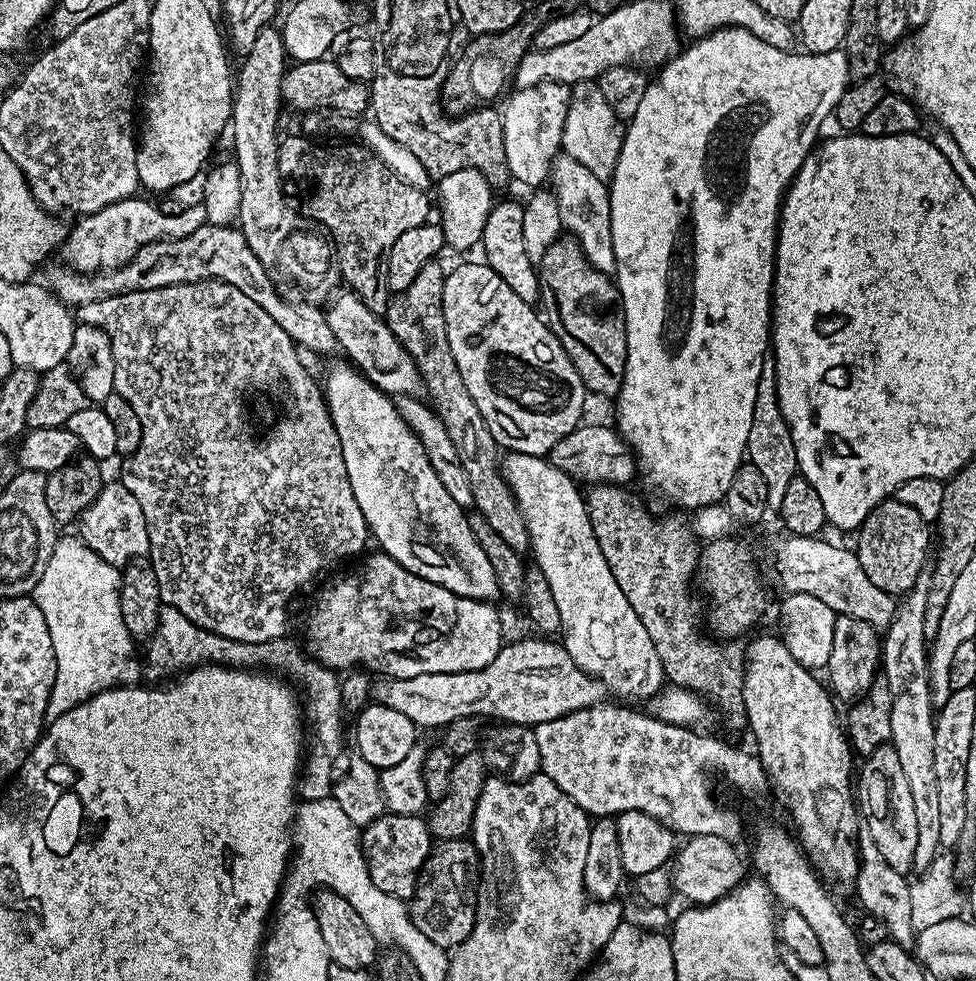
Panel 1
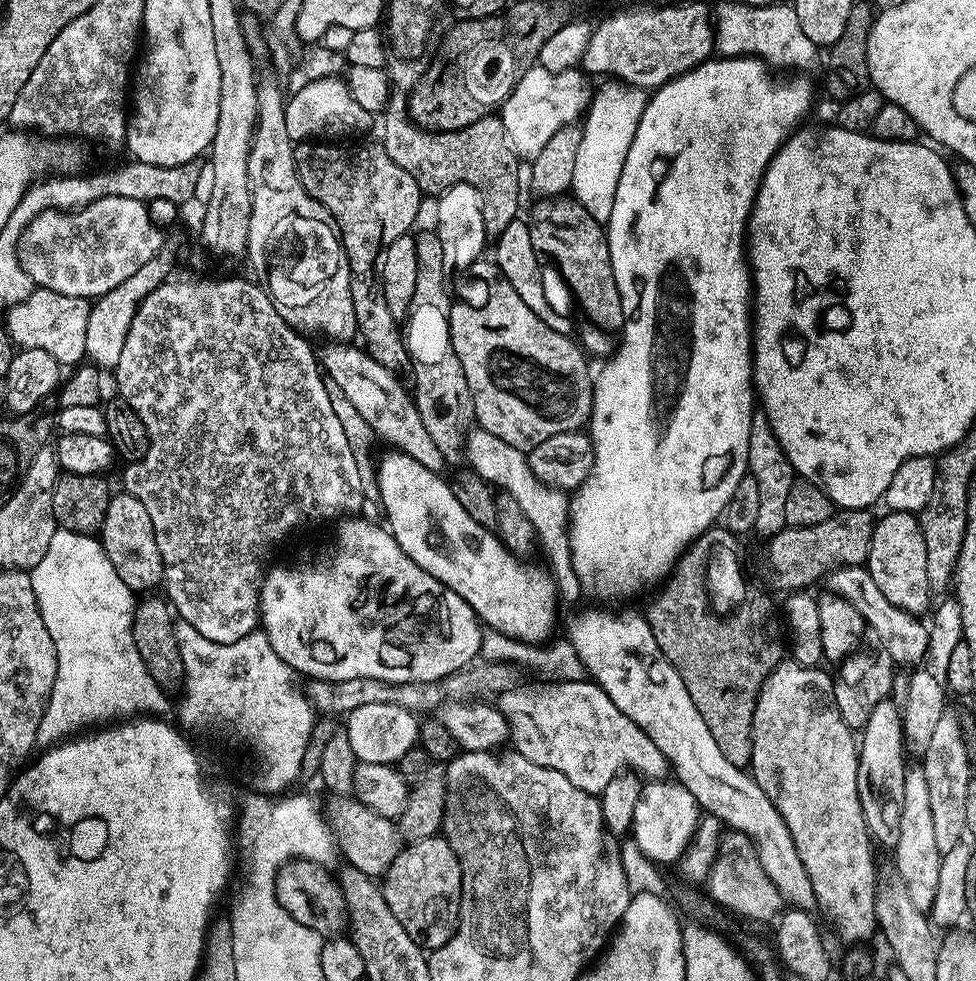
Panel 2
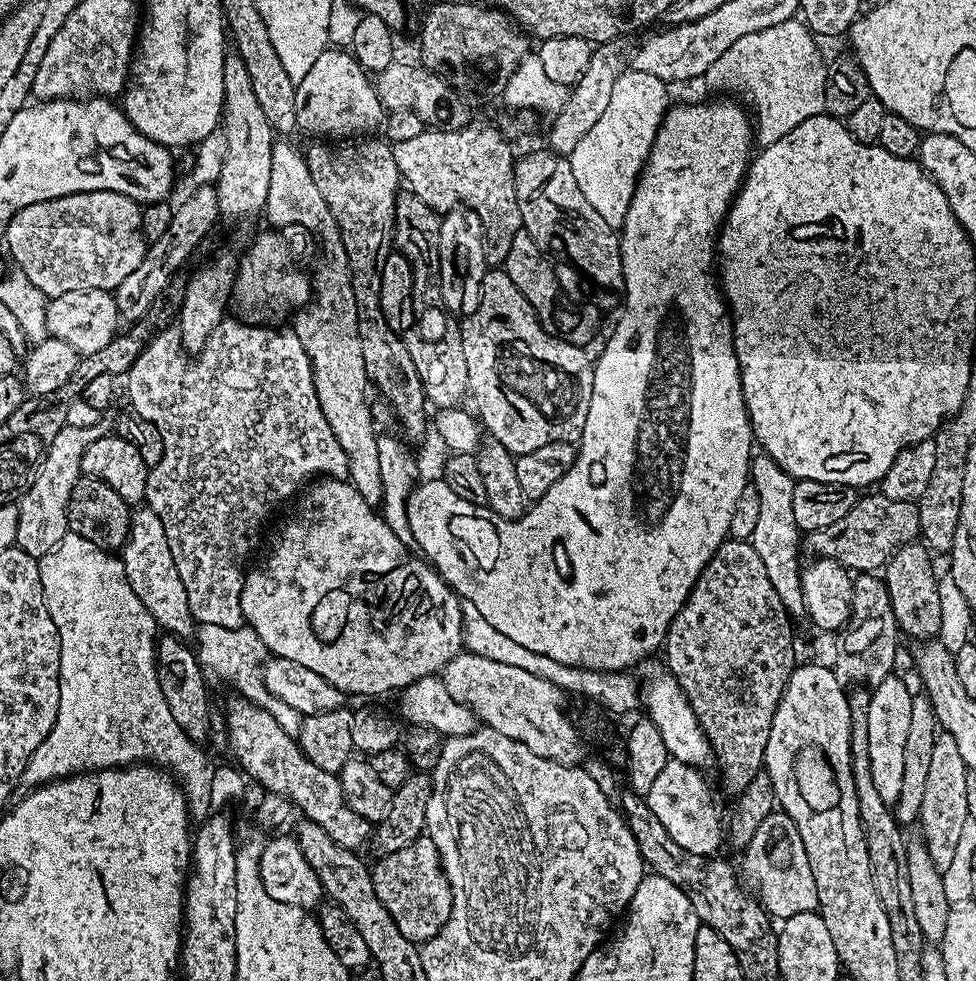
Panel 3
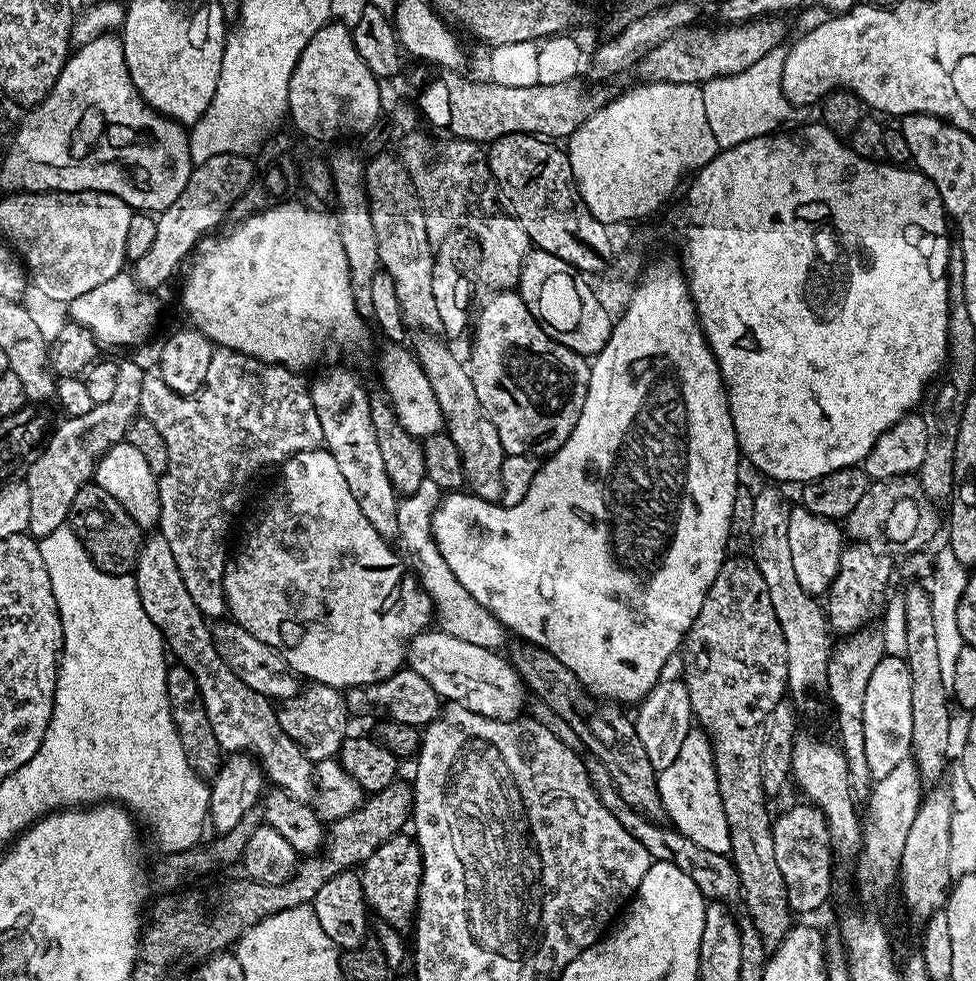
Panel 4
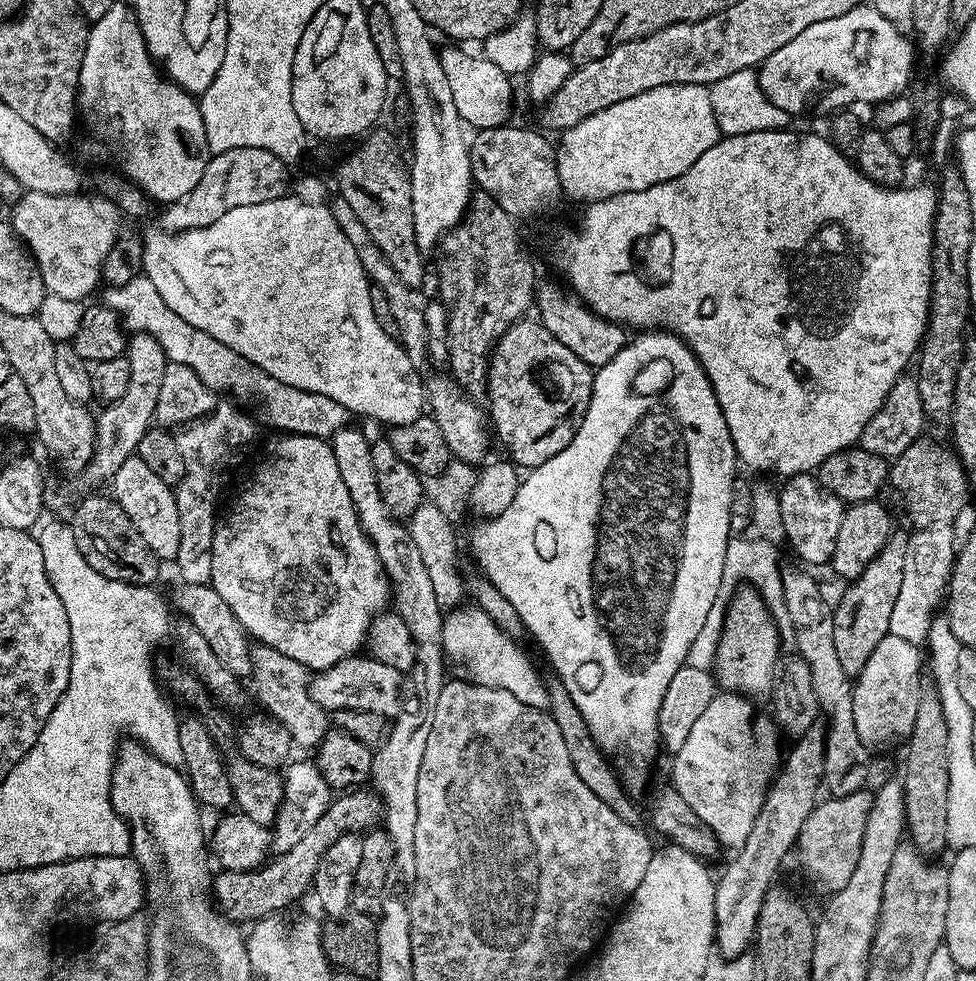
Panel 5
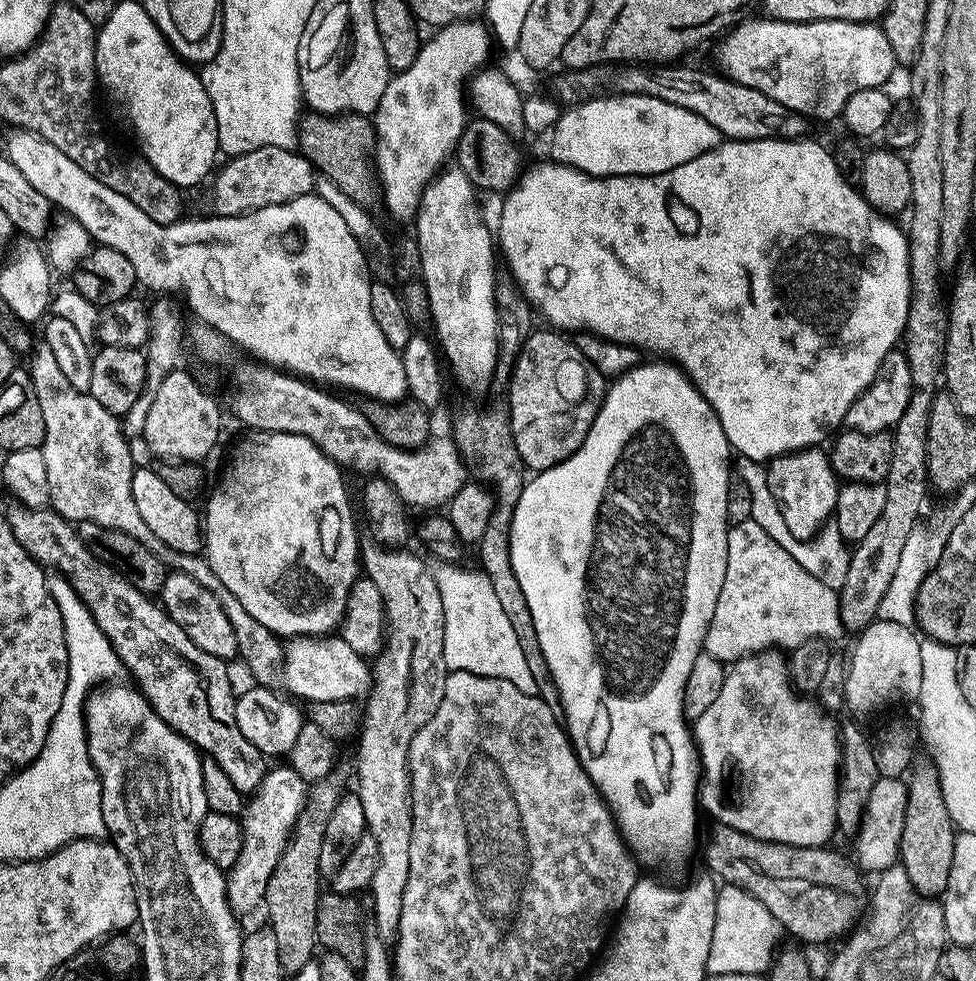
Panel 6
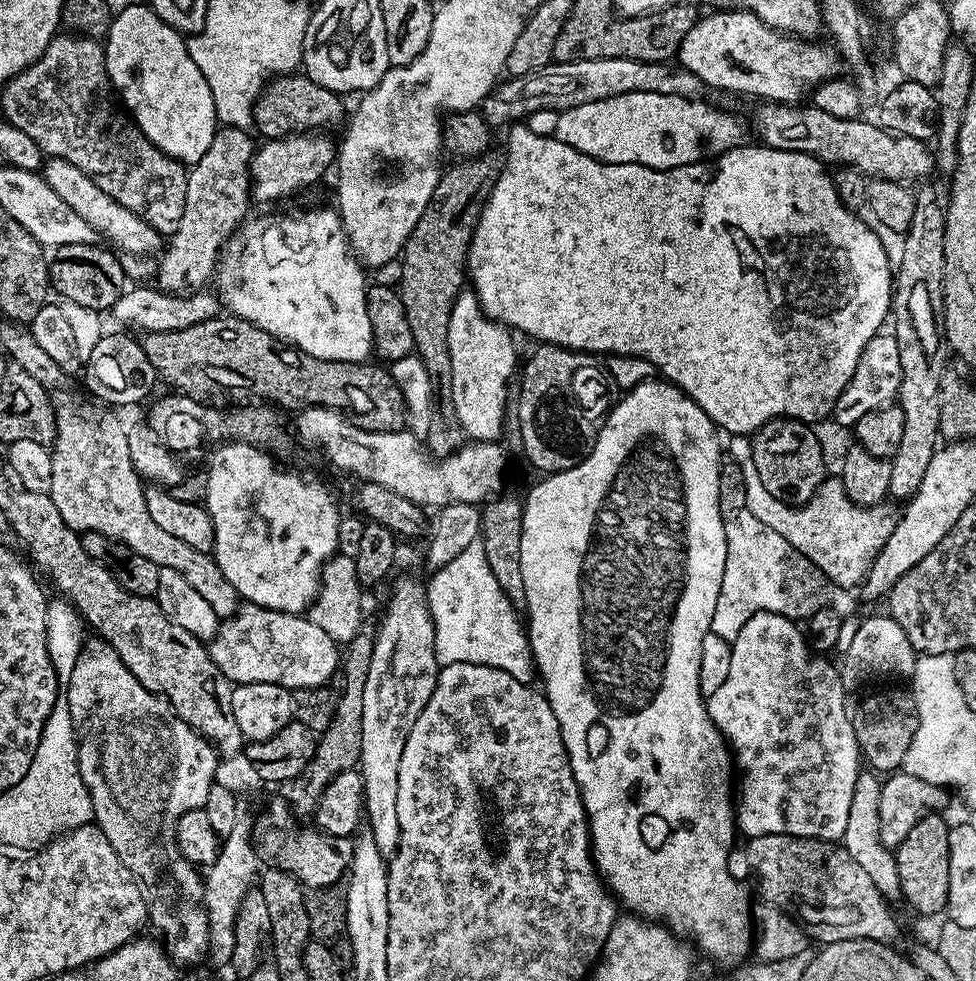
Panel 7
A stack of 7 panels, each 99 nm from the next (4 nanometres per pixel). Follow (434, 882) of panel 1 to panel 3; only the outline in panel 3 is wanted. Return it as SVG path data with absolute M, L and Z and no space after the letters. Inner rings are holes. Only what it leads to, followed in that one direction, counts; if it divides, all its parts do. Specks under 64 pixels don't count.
M427 834L420 835L400 850L377 859L375 864L371 869L374 891L403 937L419 946L437 936L452 913L452 887L432 839Z

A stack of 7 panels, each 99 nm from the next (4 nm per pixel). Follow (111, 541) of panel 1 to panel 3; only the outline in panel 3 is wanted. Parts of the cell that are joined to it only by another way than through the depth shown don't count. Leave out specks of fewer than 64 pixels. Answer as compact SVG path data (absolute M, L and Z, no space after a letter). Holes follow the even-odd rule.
M140 506L131 513L122 559L130 590L138 594L138 602L142 602L155 618L157 629L170 636L191 637L194 621L190 602L186 602L186 586L182 586L182 578L178 578L178 566L174 566L174 554L170 554L170 546L166 542L166 530L162 530L162 522L152 508Z

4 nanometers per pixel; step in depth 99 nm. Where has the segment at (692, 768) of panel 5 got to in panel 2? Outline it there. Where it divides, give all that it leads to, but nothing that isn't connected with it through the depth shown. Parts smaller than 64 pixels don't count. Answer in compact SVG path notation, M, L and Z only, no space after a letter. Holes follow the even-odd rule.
M668 778L653 780L641 787L638 806L634 806L630 836L636 840L642 854L657 866L672 866L687 850L701 817L702 809L694 794L690 794L683 784Z

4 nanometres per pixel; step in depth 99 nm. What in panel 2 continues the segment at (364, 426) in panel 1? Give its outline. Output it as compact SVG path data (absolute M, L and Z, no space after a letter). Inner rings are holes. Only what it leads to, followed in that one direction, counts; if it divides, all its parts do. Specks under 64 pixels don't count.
M388 450L386 452L388 452L388 453L386 453L384 457L382 457L382 458L381 458L381 456L379 457L378 467L376 469L377 482L378 482L378 486L380 487L380 496L379 496L378 500L379 500L380 504L384 503L384 512L386 515L388 515L388 521L386 521L386 527L387 527L388 531L391 532L392 537L395 538L395 540L398 542L398 546L402 546L402 550L405 552L405 554L408 555L409 558L411 558L411 560L414 561L414 563L416 563L418 566L422 566L422 570L426 570L426 574L430 574L434 578L438 578L438 582L442 582L450 590L454 590L454 594L458 594L460 597L462 597L463 600L465 600L465 602L475 610L477 617L479 617L479 619L481 621L483 621L483 623L485 625L487 625L487 627L489 629L496 629L497 631L501 632L504 635L512 636L515 639L524 640L528 644L543 645L545 643L545 641L547 641L549 639L549 637L551 637L553 635L553 633L551 634L551 632L554 631L556 628L556 602L558 603L558 591L557 591L556 582L553 580L553 577L551 575L549 575L549 573L547 571L545 571L544 568L543 568L543 570L545 573L543 572L542 569L535 568L534 565L528 564L528 563L532 563L532 562L525 562L523 559L521 559L521 557L515 556L510 551L510 549L507 548L506 545L503 544L503 542L500 540L500 537L498 537L497 533L495 531L493 531L493 529L483 528L483 526L481 526L478 522L474 522L474 518L470 518L470 514L466 514L466 510L462 510L462 502L458 502L458 498L452 492L451 483L449 483L449 481L447 479L444 481L443 479L445 477L443 475L441 475L441 473L431 472L430 470L426 469L425 466L422 466L422 464L420 462L412 460L404 452L397 451L397 450Z

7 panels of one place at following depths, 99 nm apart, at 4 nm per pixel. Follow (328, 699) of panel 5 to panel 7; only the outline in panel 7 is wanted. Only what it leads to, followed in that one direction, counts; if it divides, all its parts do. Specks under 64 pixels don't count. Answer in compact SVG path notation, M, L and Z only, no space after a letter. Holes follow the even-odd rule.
M245 603L237 607L235 616L229 616L217 628L215 636L207 641L206 647L210 658L218 666L218 670L233 685L253 684L254 682L270 682L289 690L294 688L323 689L324 683L331 681L340 667L341 649L336 641L322 630L307 615L294 612L279 612L263 608L257 604Z

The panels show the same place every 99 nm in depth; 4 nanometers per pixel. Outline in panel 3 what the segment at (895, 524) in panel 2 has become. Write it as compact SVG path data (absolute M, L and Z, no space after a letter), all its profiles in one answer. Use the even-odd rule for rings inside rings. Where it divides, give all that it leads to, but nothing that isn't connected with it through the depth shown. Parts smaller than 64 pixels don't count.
M913 542L897 548L882 569L882 579L899 631L912 642L935 640L942 626L942 605L938 599L938 572L932 569L933 557L923 543Z

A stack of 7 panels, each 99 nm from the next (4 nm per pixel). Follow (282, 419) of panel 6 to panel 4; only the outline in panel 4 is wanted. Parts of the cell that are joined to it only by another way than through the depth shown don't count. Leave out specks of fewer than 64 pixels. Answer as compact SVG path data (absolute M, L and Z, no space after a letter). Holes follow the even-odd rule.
M122 271L94 290L79 295L67 303L71 323L90 330L97 345L109 344L120 348L123 344L140 344L156 328L160 320L160 304L147 288L140 287L127 271Z

